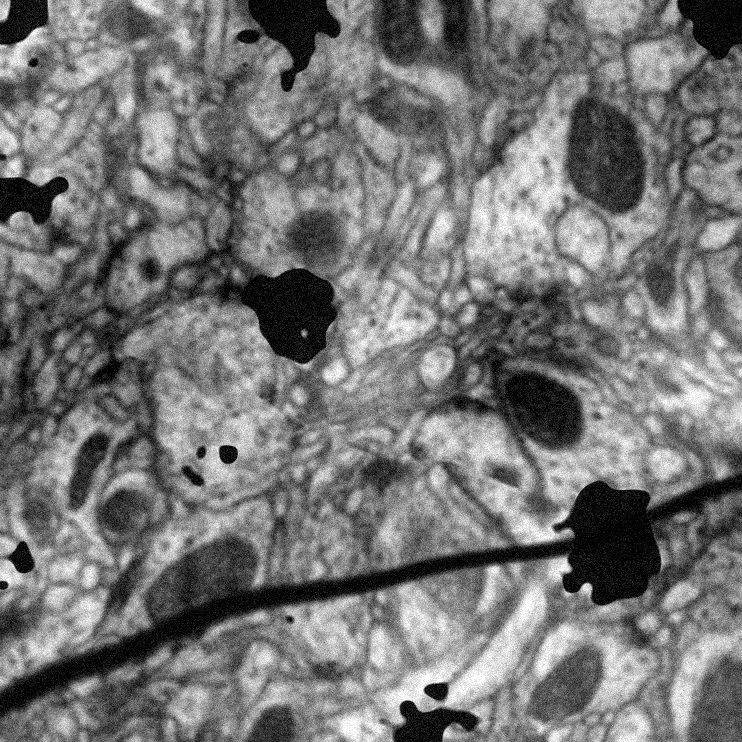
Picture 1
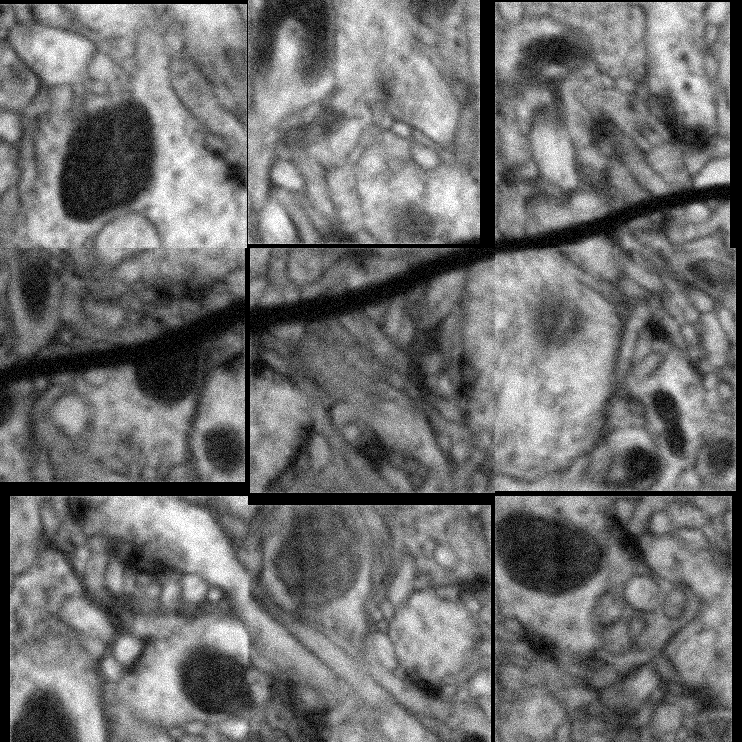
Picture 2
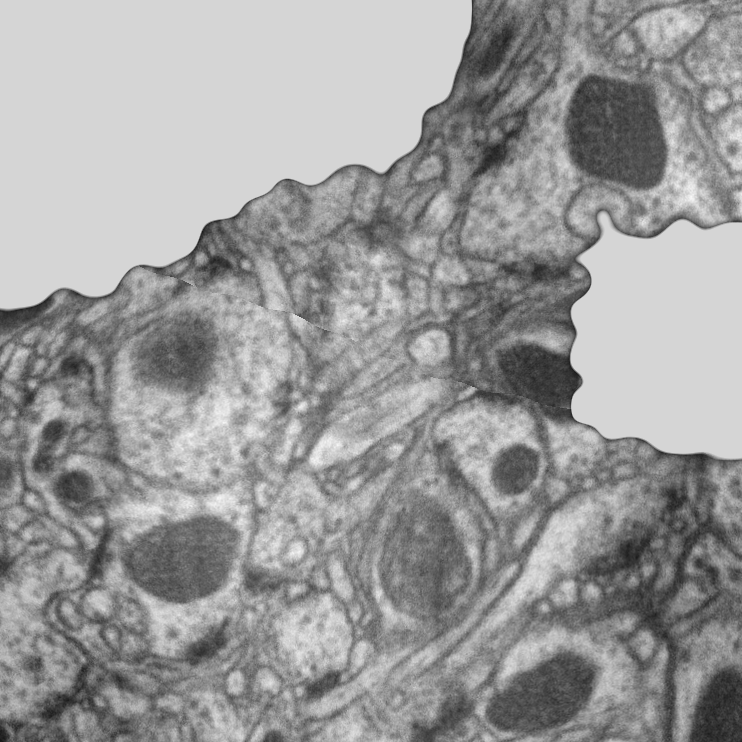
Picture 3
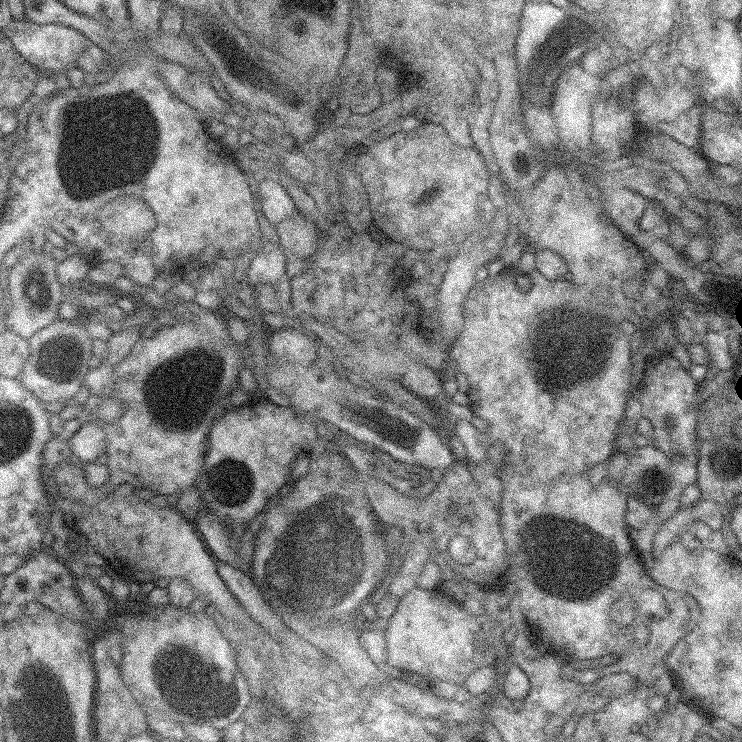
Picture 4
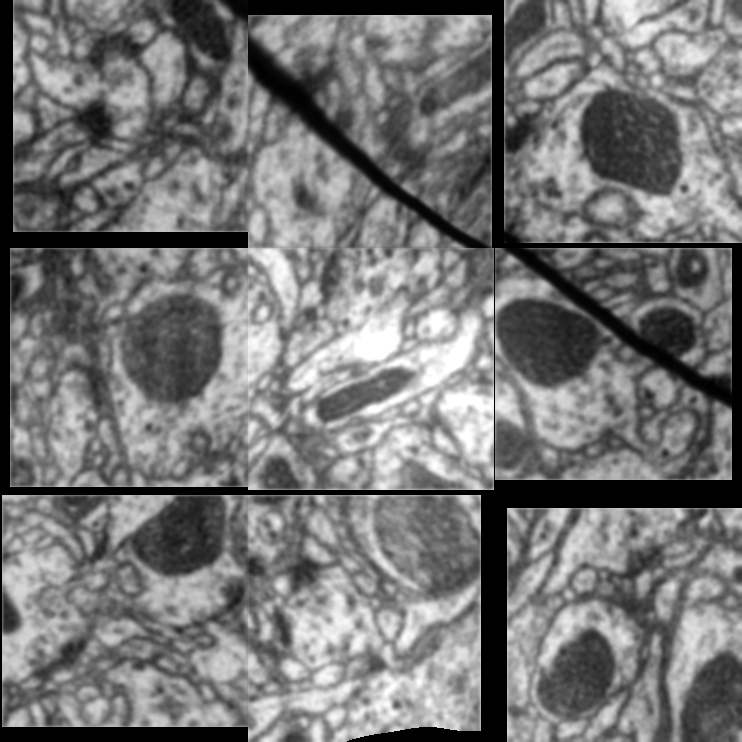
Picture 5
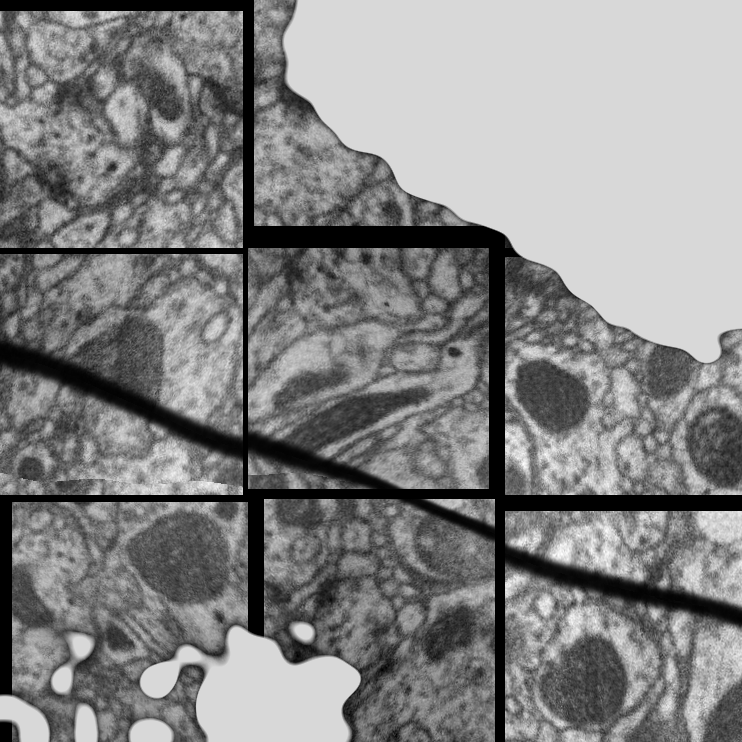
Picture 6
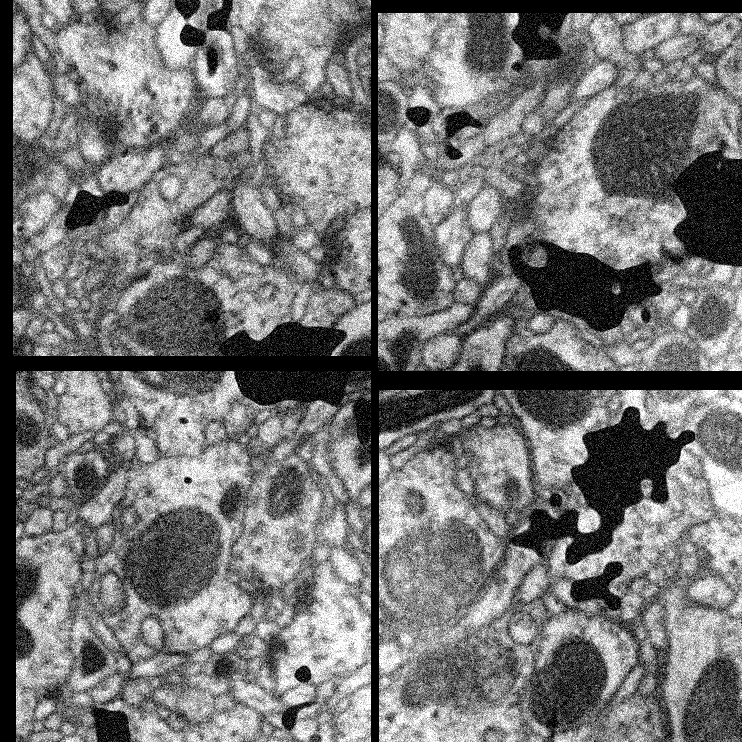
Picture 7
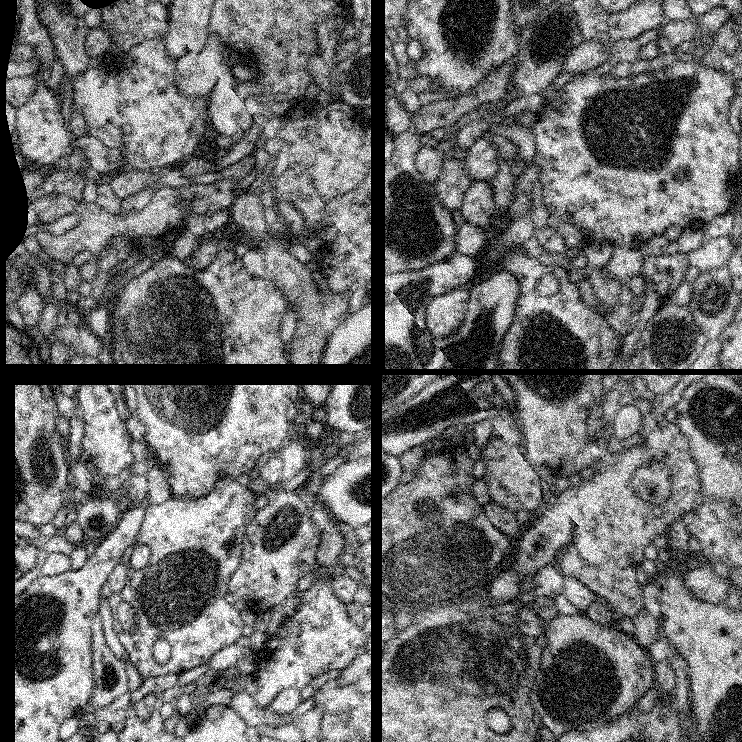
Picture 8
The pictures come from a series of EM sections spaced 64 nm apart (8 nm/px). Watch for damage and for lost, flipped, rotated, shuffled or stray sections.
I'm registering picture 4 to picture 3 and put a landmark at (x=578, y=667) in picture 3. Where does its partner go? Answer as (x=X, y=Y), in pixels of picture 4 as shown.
(x=168, y=662)

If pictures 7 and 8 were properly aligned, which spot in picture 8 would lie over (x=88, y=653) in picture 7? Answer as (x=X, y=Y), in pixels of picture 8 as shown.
(x=109, y=675)

